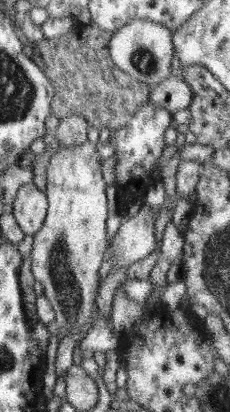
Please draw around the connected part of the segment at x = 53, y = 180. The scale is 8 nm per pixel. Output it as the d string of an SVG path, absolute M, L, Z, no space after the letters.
M89 141L80 145L62 146L58 152L51 156L49 165L47 167L47 186L46 195L48 201L48 208L45 220L42 227L33 235L33 248L31 259L31 270L35 281L40 281L44 289L44 294L48 298L52 309L55 313L55 326L61 327L66 333L78 333L84 329L84 325L92 319L92 309L94 309L95 299L98 296L99 282L98 282L98 269L104 263L106 247L108 245L108 237L106 237L106 219L108 217L108 199L106 199L106 182L102 176L101 167L102 159L98 155L96 146Z

